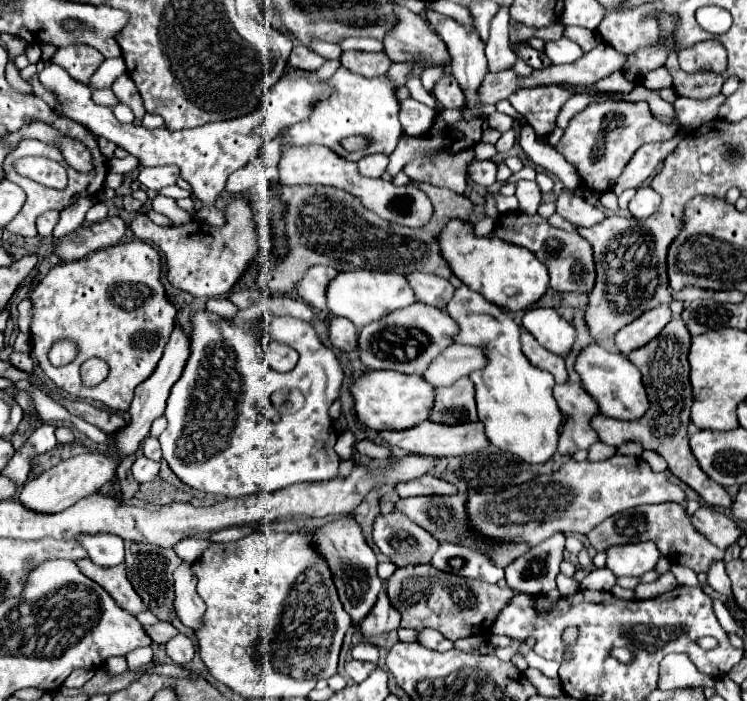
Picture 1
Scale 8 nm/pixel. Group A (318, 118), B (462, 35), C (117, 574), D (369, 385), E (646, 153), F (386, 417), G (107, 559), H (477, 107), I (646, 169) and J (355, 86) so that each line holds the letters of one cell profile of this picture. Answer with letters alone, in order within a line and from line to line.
A J
B H
C
D F
E I
G

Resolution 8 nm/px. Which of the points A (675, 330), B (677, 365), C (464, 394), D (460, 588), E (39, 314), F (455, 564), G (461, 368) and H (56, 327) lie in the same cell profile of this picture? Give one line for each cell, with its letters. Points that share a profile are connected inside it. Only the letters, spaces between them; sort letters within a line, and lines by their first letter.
A B
C
D
E H
F
G

